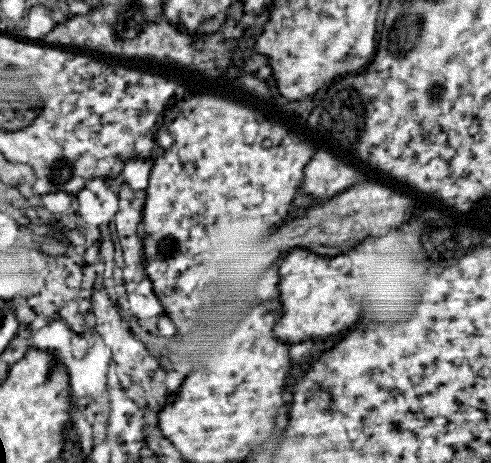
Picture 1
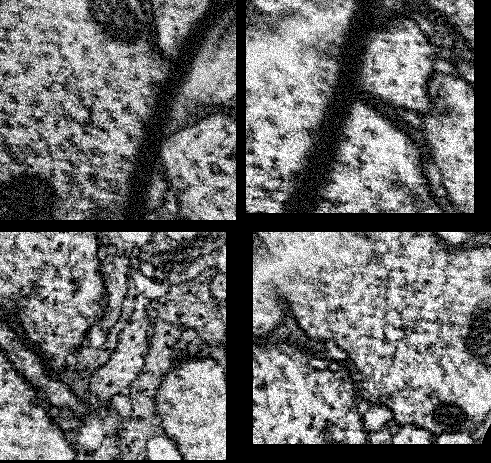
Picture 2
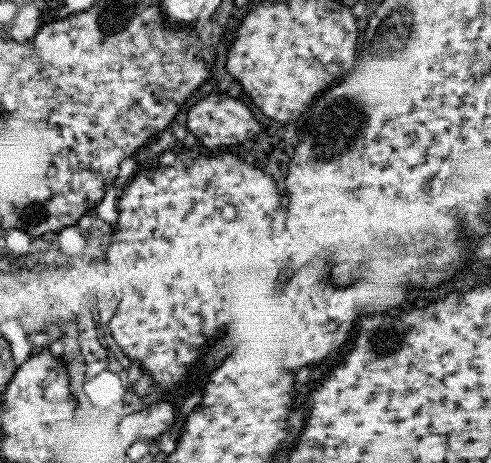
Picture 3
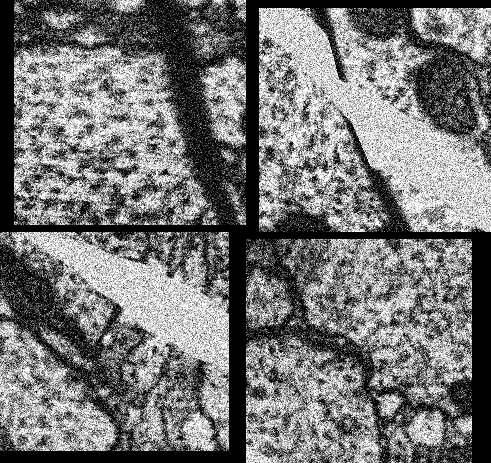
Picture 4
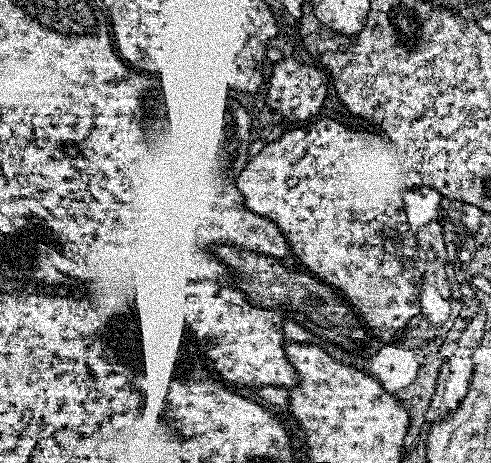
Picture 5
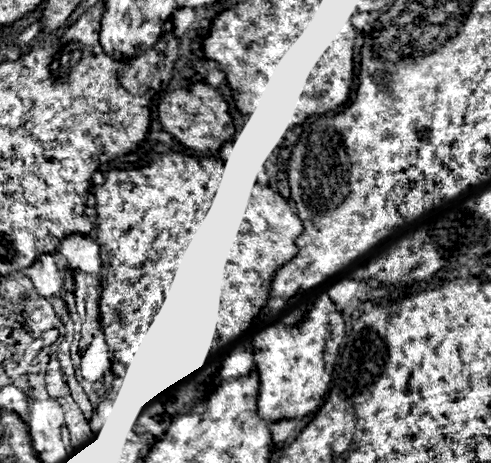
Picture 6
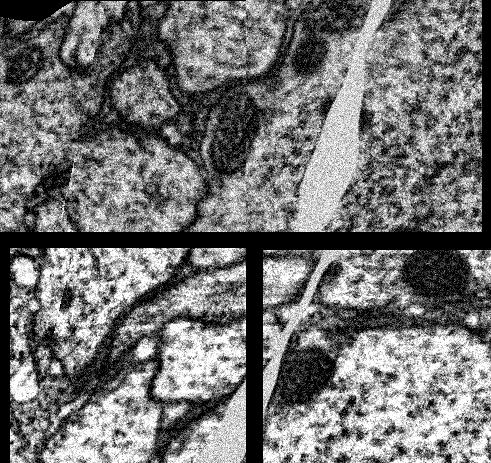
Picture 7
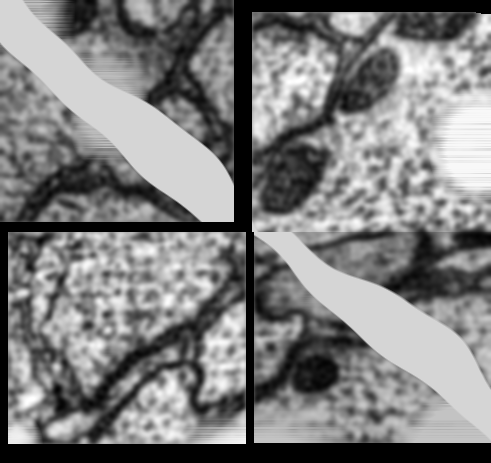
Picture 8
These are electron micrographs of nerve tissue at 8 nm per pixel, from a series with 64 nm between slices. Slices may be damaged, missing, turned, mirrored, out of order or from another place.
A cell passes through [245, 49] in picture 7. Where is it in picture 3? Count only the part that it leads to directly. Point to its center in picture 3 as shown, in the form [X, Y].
[288, 49]

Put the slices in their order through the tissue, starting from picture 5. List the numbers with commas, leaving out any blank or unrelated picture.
5, 6, 7, 1, 4, 2, 8, 3

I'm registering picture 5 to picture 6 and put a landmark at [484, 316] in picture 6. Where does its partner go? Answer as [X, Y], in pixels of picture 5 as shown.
[0, 325]

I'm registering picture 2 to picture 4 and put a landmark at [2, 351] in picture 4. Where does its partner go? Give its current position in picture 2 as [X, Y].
[452, 112]

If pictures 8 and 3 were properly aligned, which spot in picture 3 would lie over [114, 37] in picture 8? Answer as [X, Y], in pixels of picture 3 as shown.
[155, 36]

